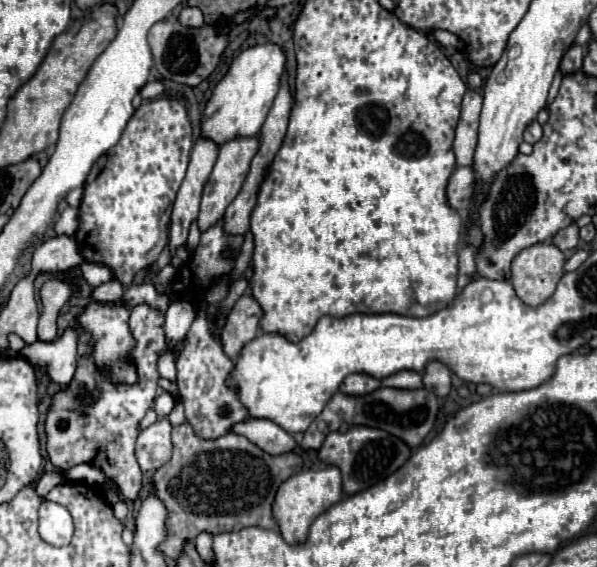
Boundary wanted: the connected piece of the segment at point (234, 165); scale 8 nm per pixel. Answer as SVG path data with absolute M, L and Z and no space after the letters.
M238 137L238 139L232 139L232 141L226 141L220 145L220 155L218 155L218 161L212 169L212 175L204 187L204 195L202 195L202 205L200 205L200 215L198 215L198 225L200 225L200 231L206 231L208 227L216 225L218 219L224 217L224 211L226 207L234 201L234 197L238 195L246 175L248 175L248 169L250 169L250 161L252 157L258 153L258 147L260 147L260 141L258 137Z

